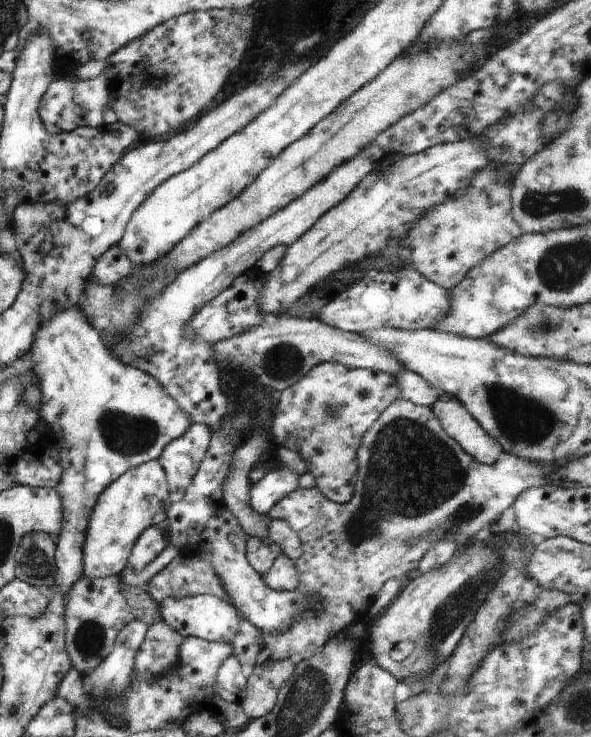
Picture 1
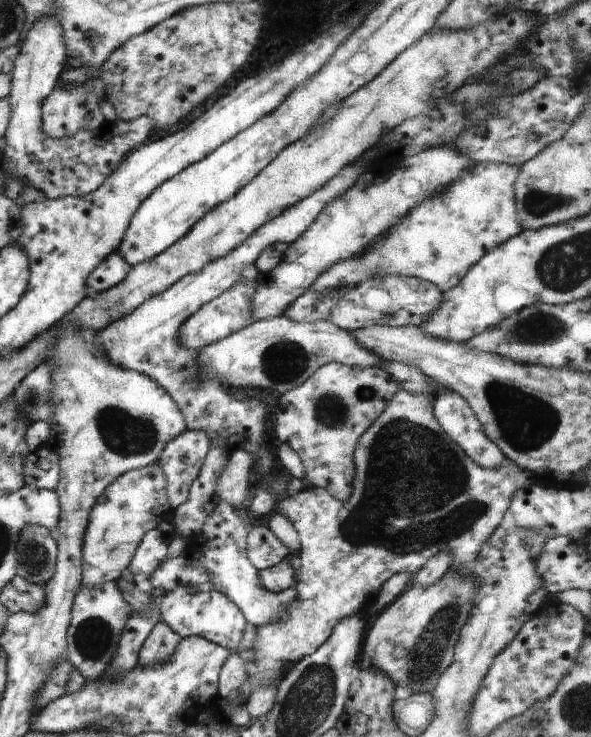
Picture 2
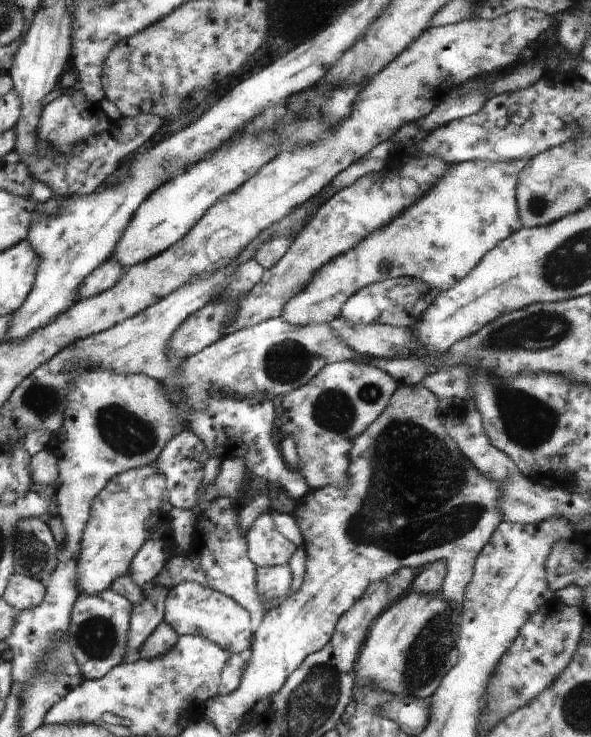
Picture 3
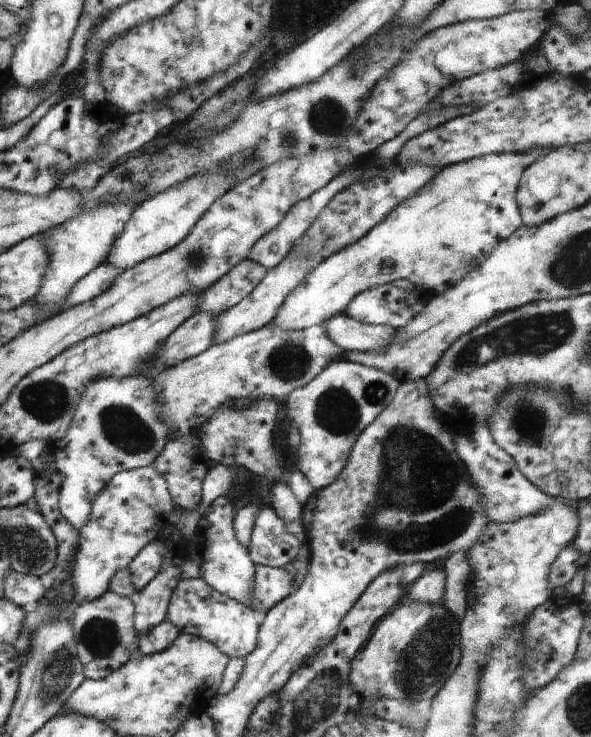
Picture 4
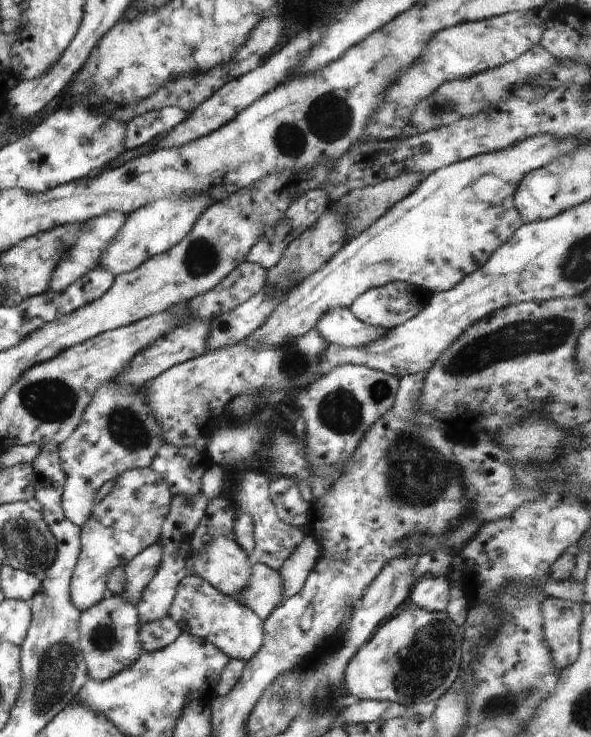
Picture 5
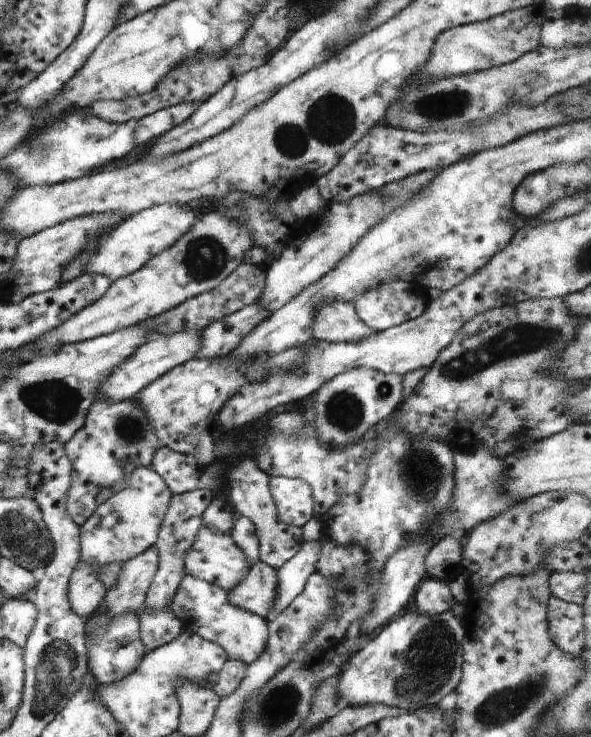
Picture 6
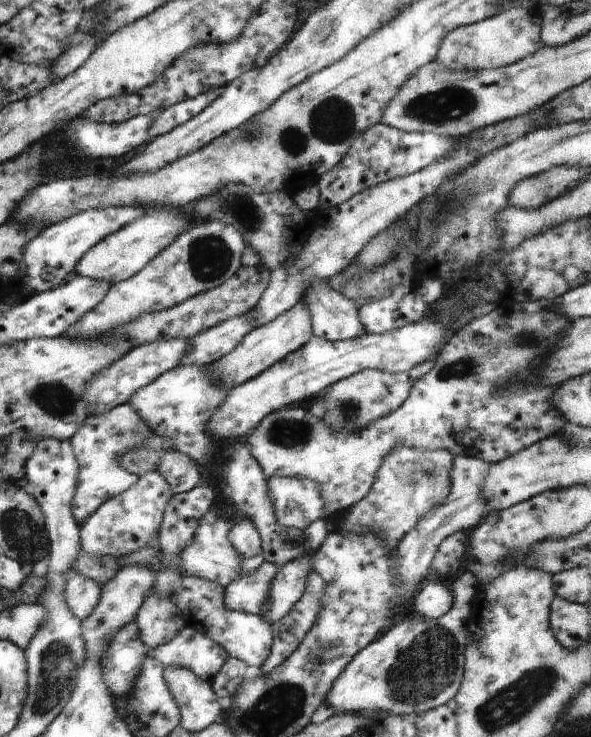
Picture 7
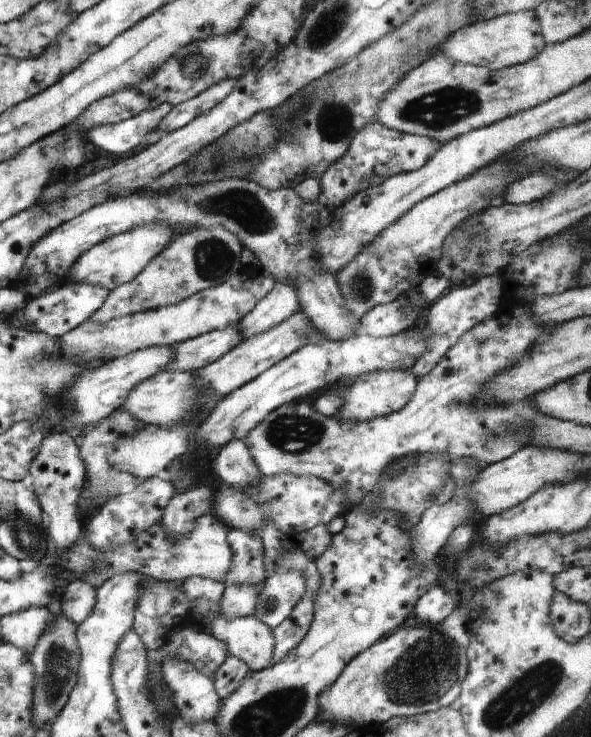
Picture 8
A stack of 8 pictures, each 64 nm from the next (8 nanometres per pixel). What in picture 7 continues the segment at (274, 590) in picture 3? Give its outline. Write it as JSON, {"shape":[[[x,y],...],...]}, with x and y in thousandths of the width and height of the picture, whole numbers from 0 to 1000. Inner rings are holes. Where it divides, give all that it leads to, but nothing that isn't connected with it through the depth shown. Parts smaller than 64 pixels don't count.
{"shape":[[[445,761],[426,782],[396,786],[381,795],[381,824],[391,829],[443,834],[453,820],[457,791],[469,775],[462,765]]]}

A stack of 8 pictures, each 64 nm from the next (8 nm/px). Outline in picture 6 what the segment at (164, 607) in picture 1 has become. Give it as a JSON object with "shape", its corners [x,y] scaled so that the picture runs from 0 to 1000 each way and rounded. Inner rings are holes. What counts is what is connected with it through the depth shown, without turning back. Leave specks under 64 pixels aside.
{"shape":[[[311,780],[284,826],[310,847],[310,855],[325,856],[374,877],[389,894],[421,902],[448,883],[455,862],[452,841],[394,821],[386,814],[386,805],[367,792],[355,792],[325,780]]]}

